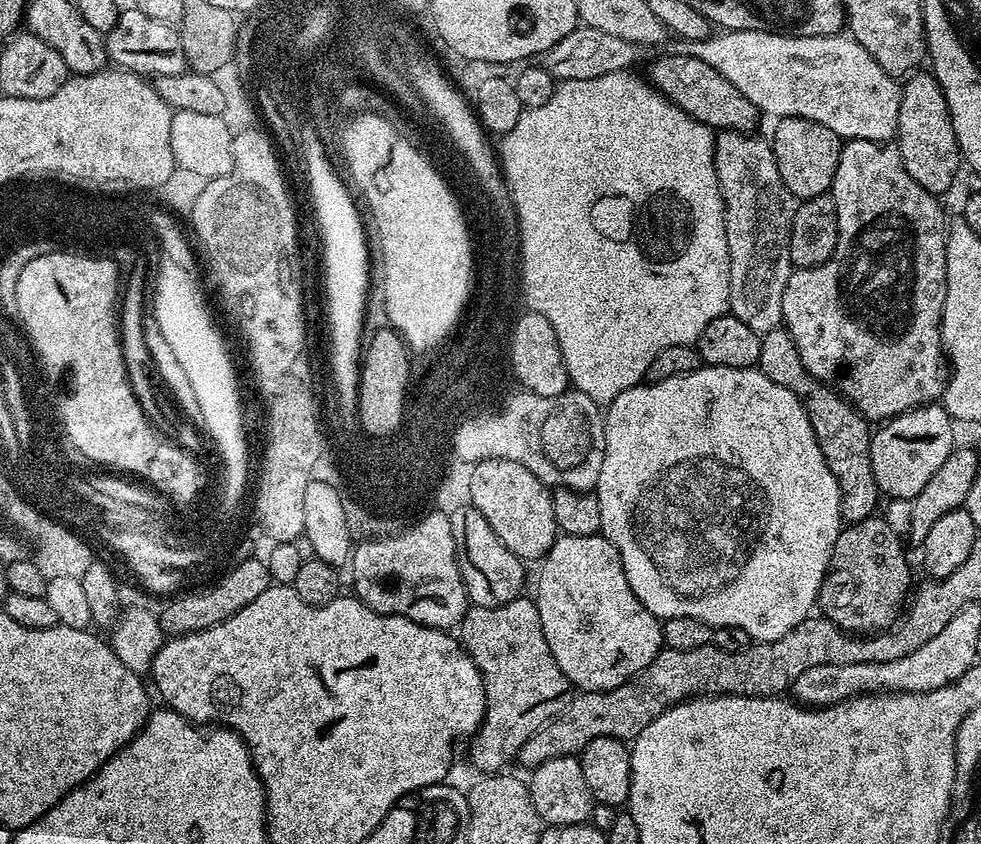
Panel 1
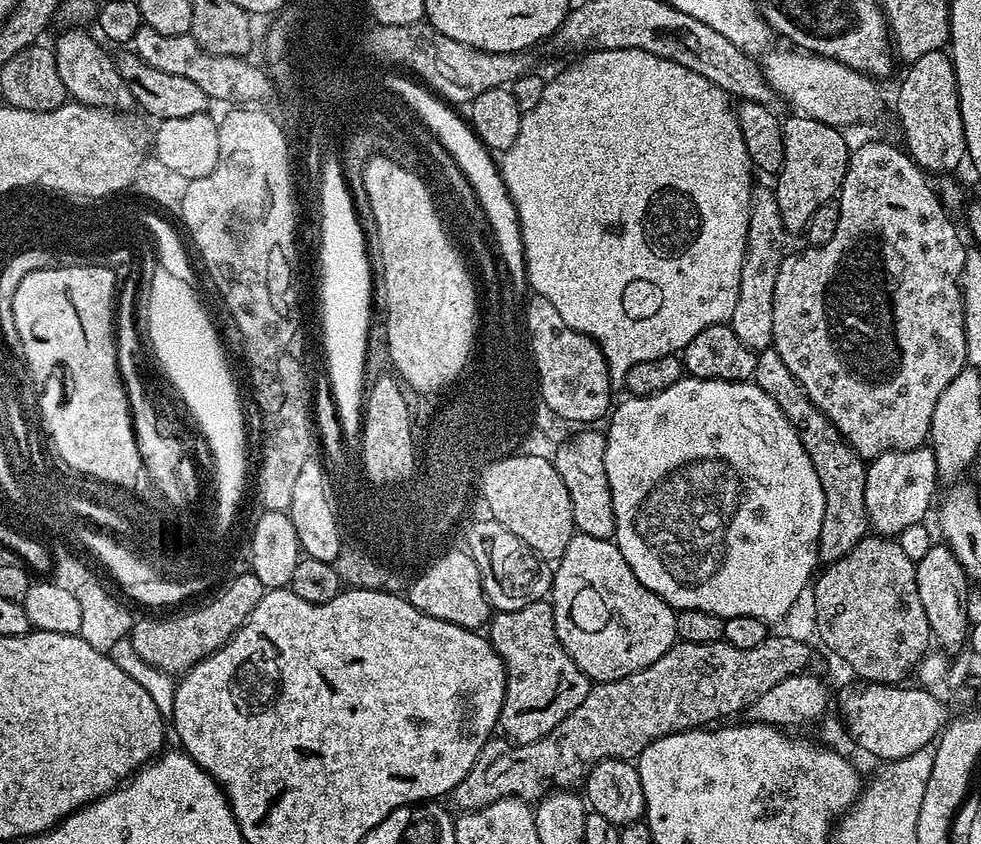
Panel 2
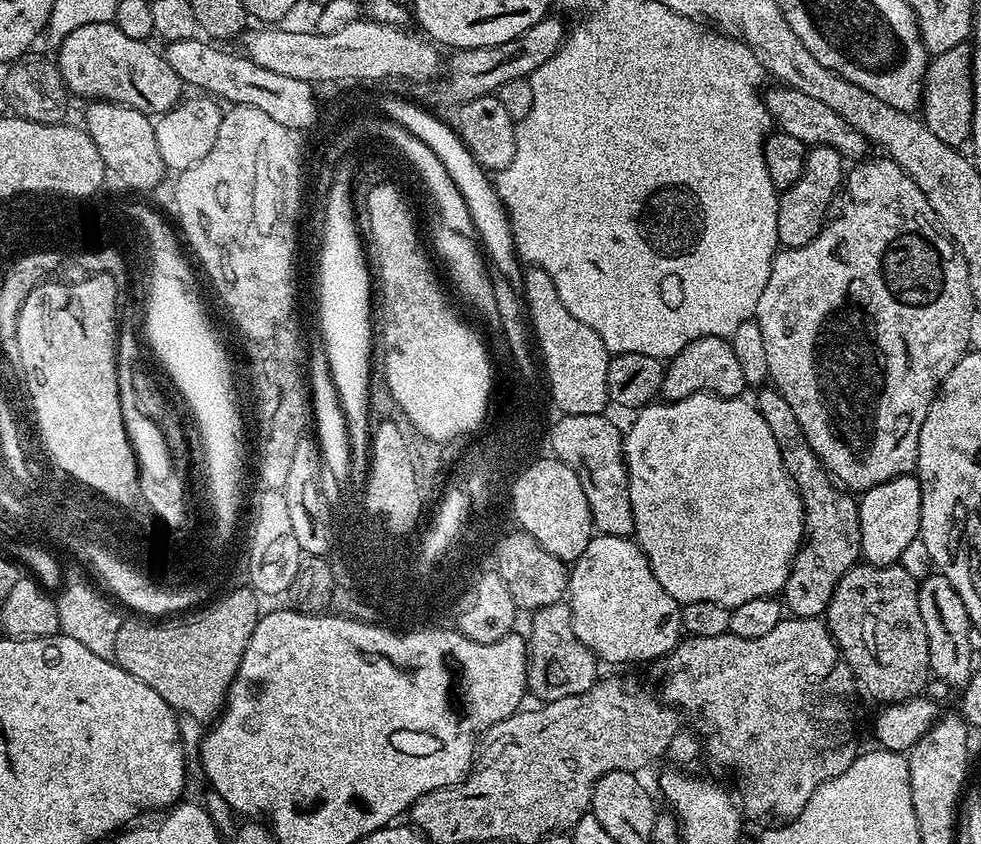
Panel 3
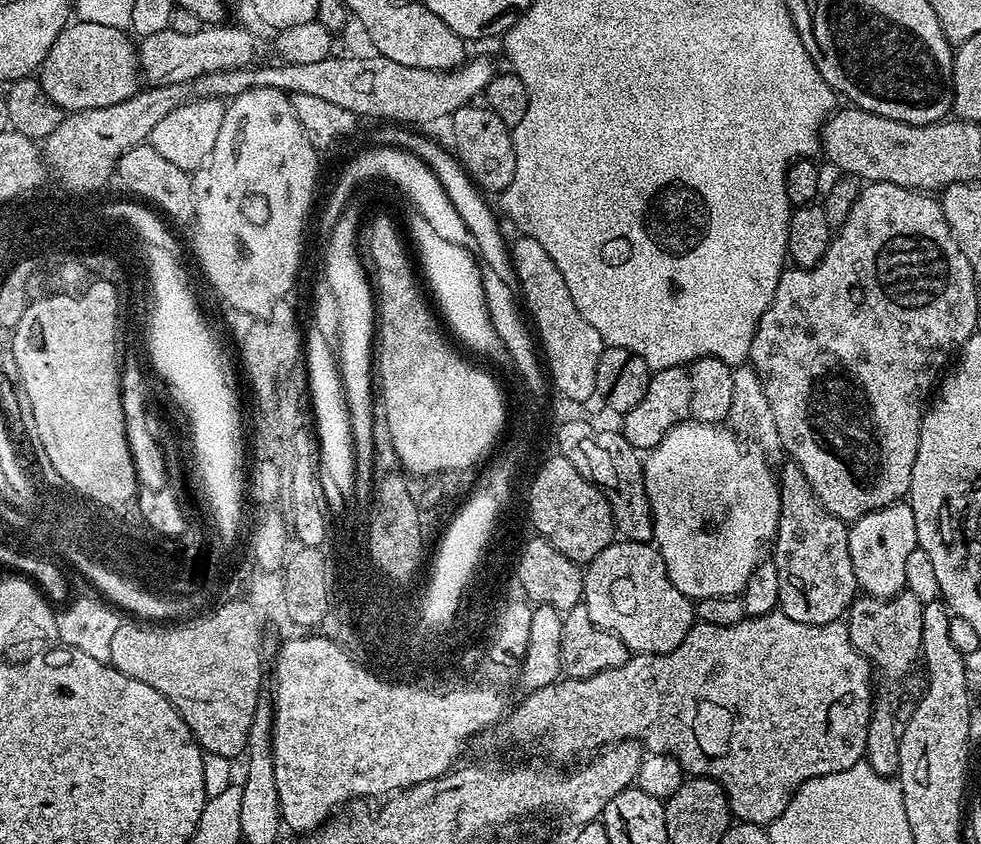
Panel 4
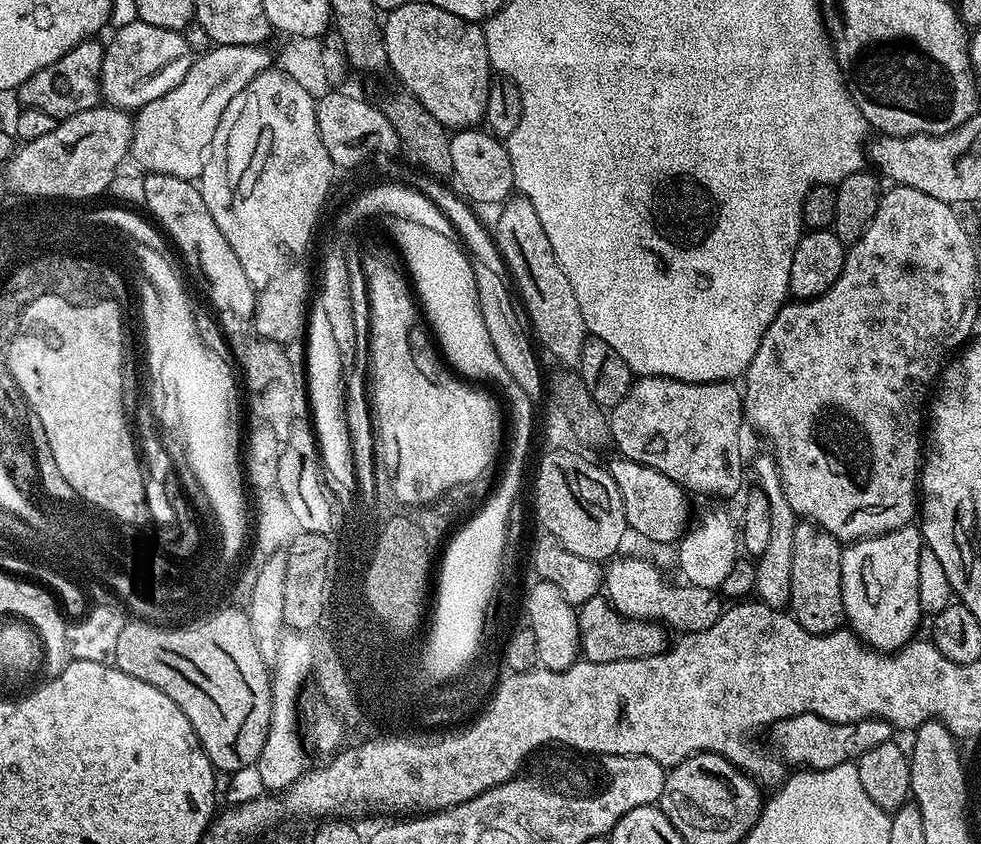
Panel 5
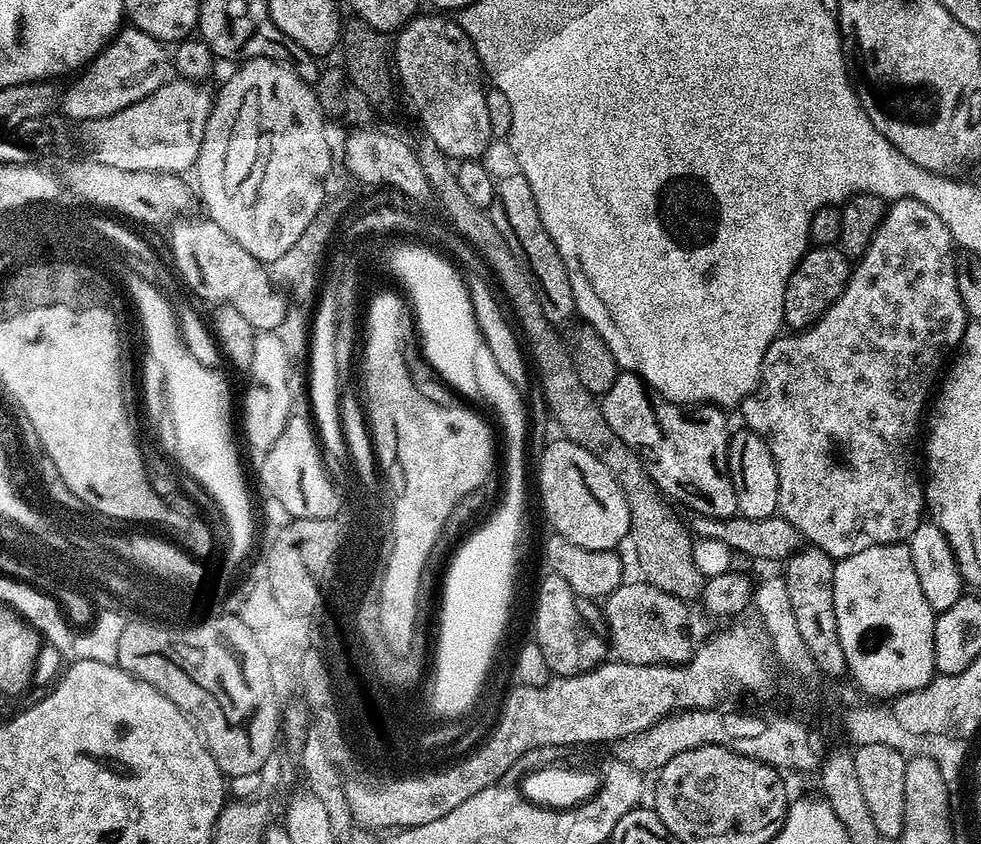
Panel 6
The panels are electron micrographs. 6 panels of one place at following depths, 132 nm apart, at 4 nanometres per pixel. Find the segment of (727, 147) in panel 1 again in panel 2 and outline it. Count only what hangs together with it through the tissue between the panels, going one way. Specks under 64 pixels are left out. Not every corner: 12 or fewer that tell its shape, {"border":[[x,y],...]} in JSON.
{"border":[[775,191],[752,197],[730,326],[751,352],[772,347],[774,282],[786,239]]}

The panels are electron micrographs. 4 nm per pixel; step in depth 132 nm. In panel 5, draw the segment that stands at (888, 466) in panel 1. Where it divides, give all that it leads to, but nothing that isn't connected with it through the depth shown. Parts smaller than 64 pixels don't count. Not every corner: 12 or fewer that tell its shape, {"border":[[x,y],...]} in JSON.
{"border":[[915,523],[840,553],[847,627],[877,650],[917,635]]}

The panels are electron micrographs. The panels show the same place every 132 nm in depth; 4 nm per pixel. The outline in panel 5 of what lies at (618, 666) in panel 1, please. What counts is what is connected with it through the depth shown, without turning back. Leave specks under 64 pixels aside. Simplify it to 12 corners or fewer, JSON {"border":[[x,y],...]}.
{"border":[[613,559],[602,585],[617,612],[680,634],[714,626],[713,589],[668,588],[650,561]]}

